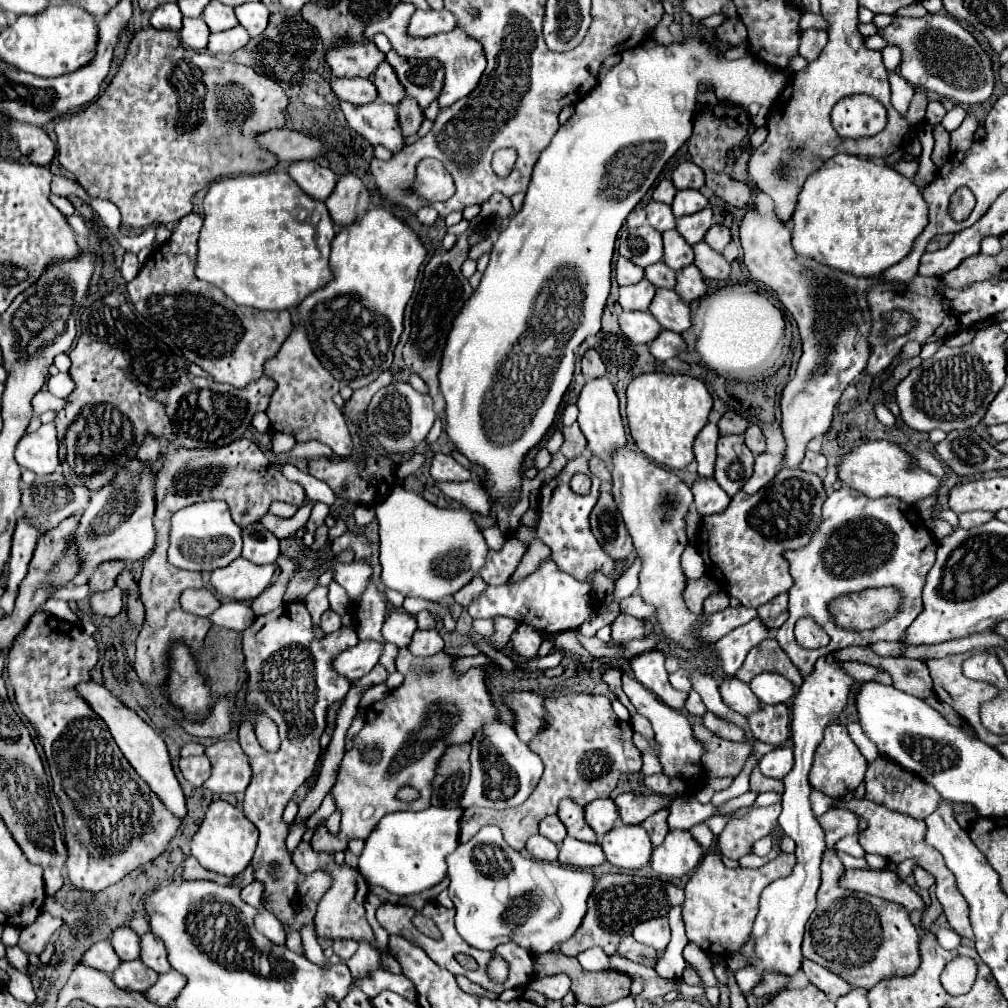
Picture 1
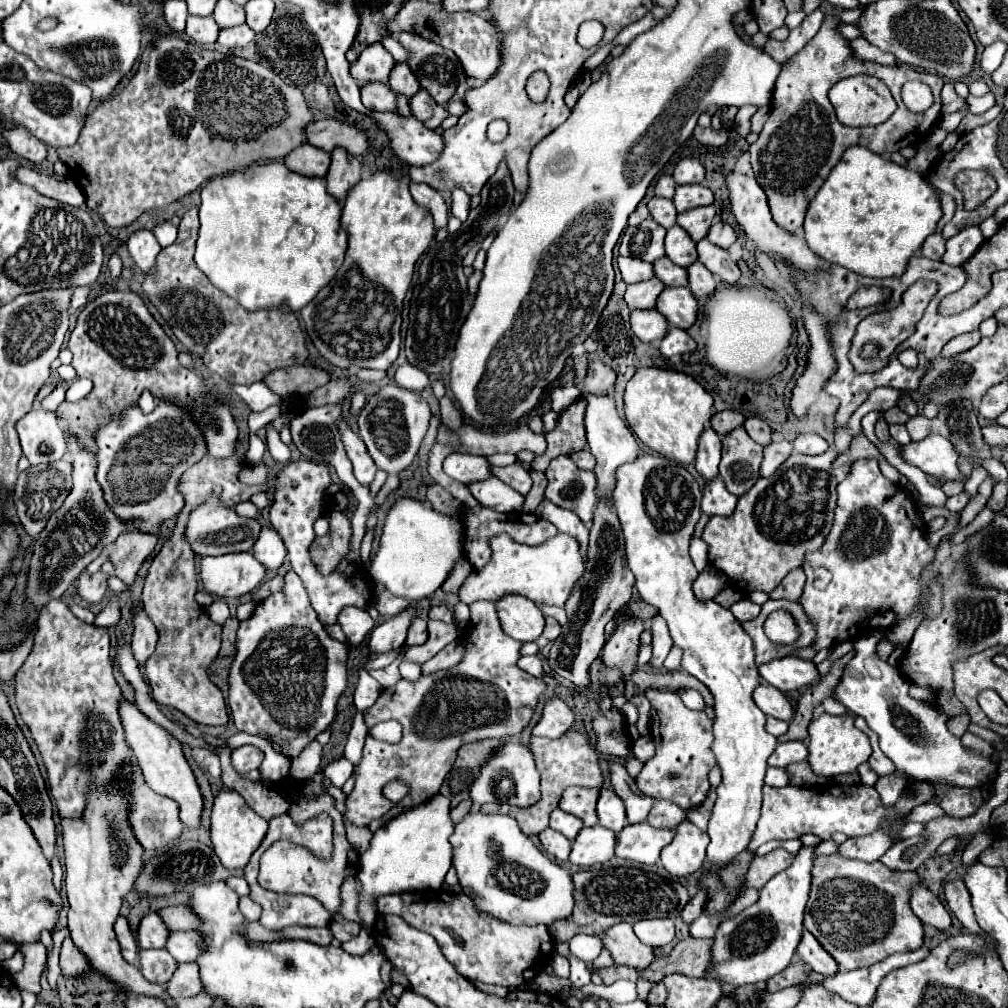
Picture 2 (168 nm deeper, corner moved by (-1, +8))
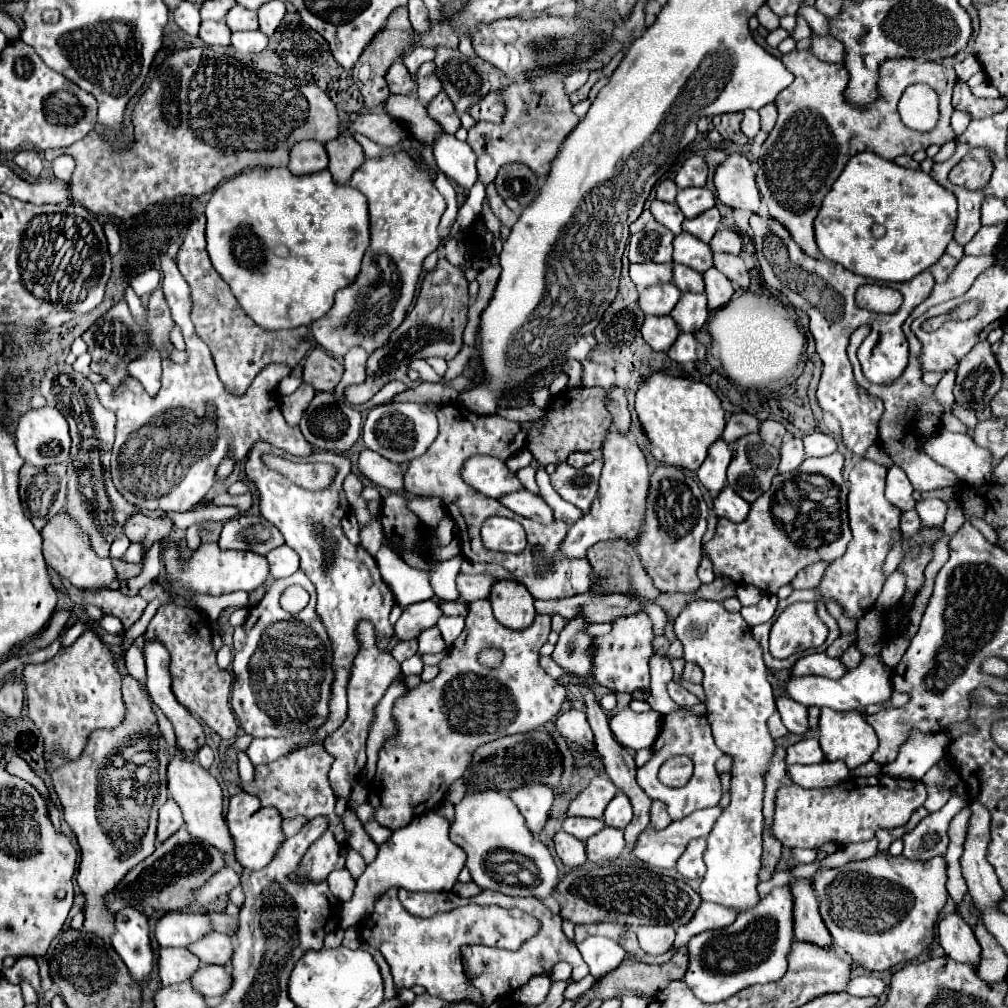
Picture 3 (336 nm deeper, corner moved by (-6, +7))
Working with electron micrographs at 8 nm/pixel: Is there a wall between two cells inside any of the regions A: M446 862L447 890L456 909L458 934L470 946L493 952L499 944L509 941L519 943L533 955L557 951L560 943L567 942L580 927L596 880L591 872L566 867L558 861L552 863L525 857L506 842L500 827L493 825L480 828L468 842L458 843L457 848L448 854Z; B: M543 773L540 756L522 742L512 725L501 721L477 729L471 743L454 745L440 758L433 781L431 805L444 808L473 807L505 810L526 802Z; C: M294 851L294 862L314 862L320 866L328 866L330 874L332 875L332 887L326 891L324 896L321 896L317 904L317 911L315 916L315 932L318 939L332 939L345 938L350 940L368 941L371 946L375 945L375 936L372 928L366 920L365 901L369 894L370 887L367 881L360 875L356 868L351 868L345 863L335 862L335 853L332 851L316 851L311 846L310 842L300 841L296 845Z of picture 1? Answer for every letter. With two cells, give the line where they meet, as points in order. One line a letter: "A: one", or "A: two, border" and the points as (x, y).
A: one
B: two, border (471, 743), (468, 757), (470, 769), (468, 780), (459, 802), (460, 806)
C: one

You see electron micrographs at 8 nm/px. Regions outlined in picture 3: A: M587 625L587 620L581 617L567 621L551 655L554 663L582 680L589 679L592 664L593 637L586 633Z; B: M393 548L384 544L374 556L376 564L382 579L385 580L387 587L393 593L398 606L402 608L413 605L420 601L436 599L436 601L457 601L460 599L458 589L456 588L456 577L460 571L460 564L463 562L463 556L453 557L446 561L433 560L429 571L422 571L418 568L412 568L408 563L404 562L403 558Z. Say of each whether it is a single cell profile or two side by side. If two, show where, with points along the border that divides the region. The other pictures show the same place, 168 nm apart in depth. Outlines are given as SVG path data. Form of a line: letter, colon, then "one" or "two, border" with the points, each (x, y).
A: one
B: two, border (427, 571), (429, 584), (432, 587), (435, 598)

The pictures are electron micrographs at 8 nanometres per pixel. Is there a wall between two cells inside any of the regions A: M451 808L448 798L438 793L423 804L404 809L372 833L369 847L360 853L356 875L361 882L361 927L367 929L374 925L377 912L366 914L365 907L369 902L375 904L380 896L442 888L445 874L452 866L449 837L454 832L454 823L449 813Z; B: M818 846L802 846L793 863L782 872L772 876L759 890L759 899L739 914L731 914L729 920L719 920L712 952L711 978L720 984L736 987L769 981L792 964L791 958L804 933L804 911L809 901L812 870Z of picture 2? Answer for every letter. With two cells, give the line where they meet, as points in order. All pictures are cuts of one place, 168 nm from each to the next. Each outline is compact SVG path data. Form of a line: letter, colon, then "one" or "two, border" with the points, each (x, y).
A: one
B: one

